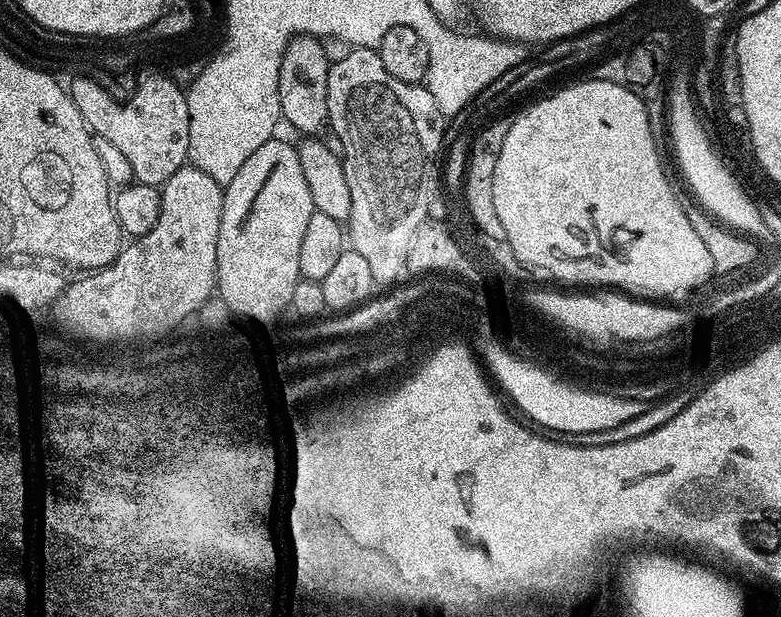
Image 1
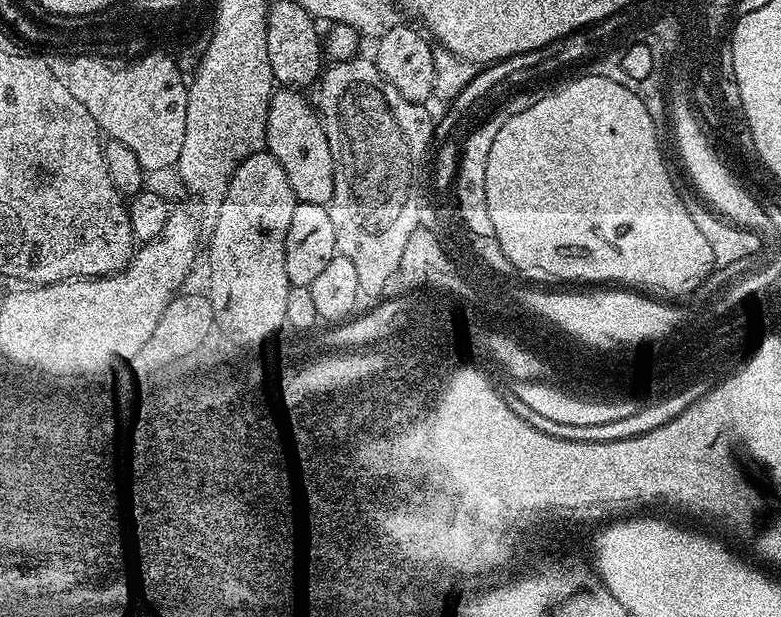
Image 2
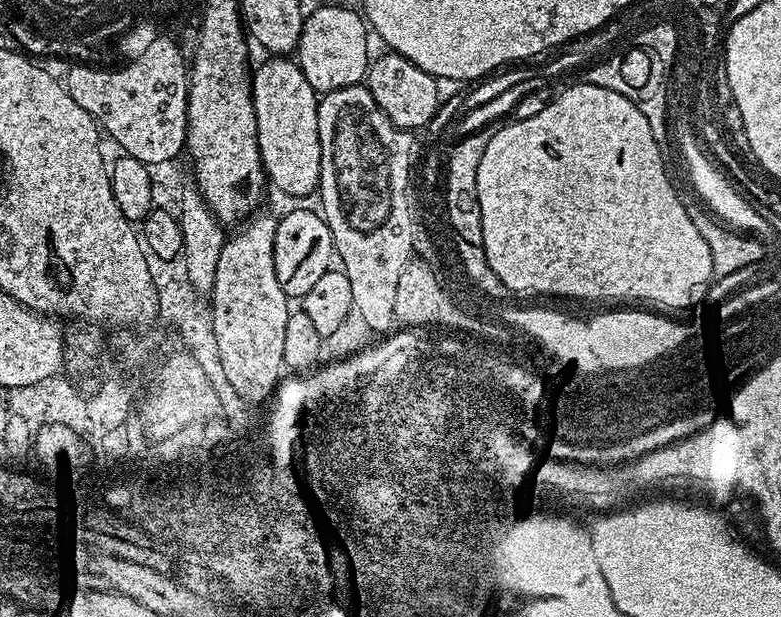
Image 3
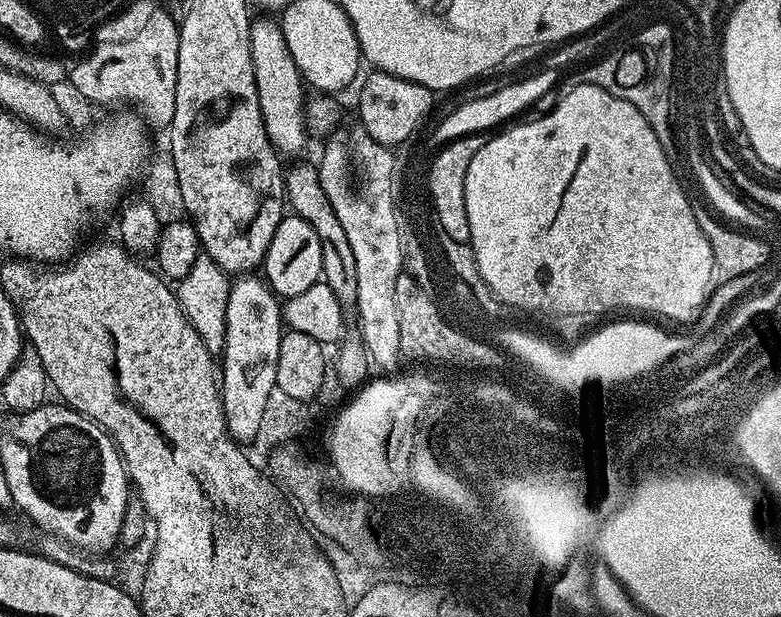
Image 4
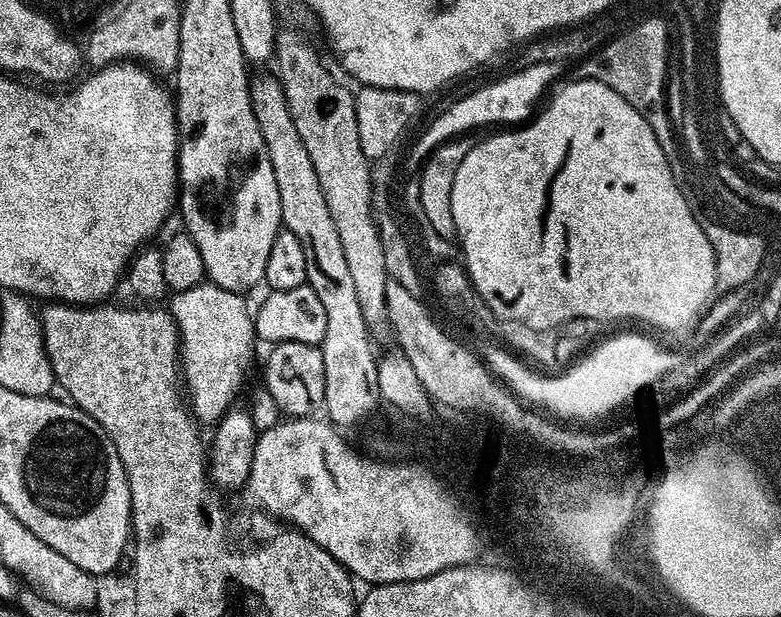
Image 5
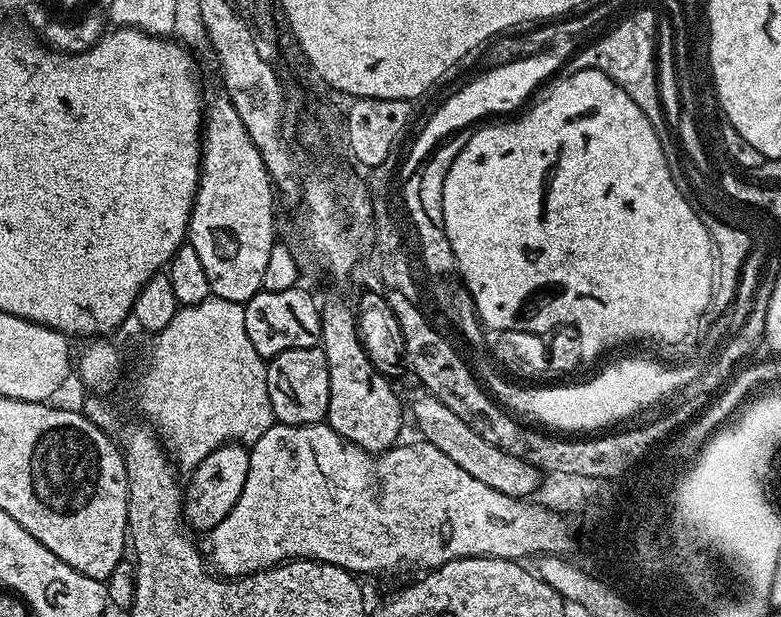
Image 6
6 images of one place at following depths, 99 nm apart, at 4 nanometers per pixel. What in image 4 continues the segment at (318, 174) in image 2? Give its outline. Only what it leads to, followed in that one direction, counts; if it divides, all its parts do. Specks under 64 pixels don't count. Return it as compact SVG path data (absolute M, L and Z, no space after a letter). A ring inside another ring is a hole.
M272 18L253 19L250 30L250 58L254 62L254 82L258 90L258 102L262 110L262 122L273 148L281 157L296 156L310 140L305 128L305 81L291 57L279 23Z

